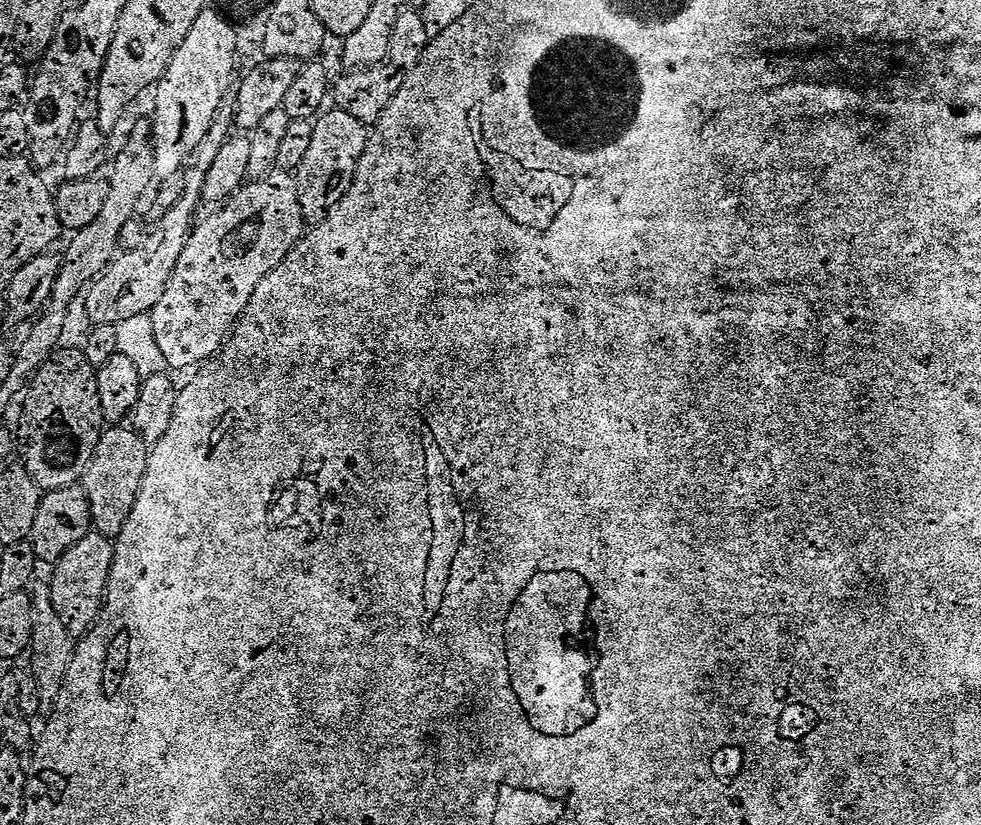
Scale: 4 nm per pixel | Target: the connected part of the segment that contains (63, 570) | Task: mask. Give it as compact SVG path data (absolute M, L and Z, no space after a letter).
M85 534L74 541L70 550L66 550L66 554L62 554L60 561L54 565L53 572L56 573L50 579L54 610L58 610L58 618L62 618L62 626L66 626L68 632L83 634L100 617L114 561L116 549L107 535Z

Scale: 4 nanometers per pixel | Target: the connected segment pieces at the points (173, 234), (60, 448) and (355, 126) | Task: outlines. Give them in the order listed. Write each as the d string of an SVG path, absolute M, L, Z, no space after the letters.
M234 90L228 91L219 102L214 118L186 157L188 166L184 174L182 194L173 201L172 211L168 213L161 225L147 235L149 237L142 246L123 251L121 256L107 268L102 278L87 292L83 309L91 325L118 326L124 321L129 321L130 318L149 315L164 297L165 290L172 281L178 258L181 257L182 247L185 246L192 218L201 207L200 200L202 192L207 189L208 174L214 166L215 159L218 158L218 152L225 145L226 138L236 126L234 120L239 110L239 93Z
M68 347L56 348L54 354L42 362L38 374L34 374L34 382L27 385L22 396L24 413L20 416L18 456L48 490L76 484L83 477L106 427L97 369L79 347Z
M339 110L331 112L324 120L315 125L316 137L312 140L312 149L304 160L304 165L298 168L300 178L300 193L302 194L302 206L306 210L309 221L323 222L339 208L340 203L350 194L354 182L358 178L358 170L362 166L362 158L368 149L370 135L369 125L364 124L358 118Z

